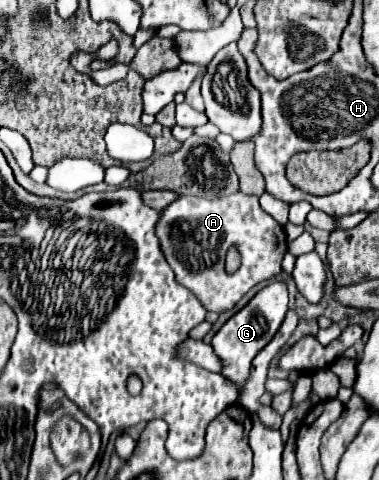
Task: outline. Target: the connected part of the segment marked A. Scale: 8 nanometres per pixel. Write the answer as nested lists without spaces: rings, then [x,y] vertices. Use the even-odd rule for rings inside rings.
[[[242,192],[216,200],[180,196],[160,212],[156,236],[176,280],[194,292],[206,310],[216,314],[230,310],[254,284],[280,274],[280,264],[288,250],[284,226],[260,208],[256,196]],[[232,244],[240,248],[242,266],[238,272],[226,274],[224,256]]]

